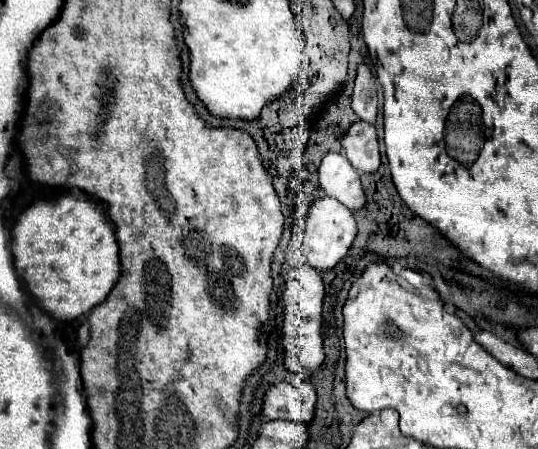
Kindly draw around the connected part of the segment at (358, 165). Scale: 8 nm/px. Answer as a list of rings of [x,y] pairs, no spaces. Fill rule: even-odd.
[[[357,121],[341,137],[343,155],[359,173],[375,173],[381,165],[377,131],[371,123]]]

